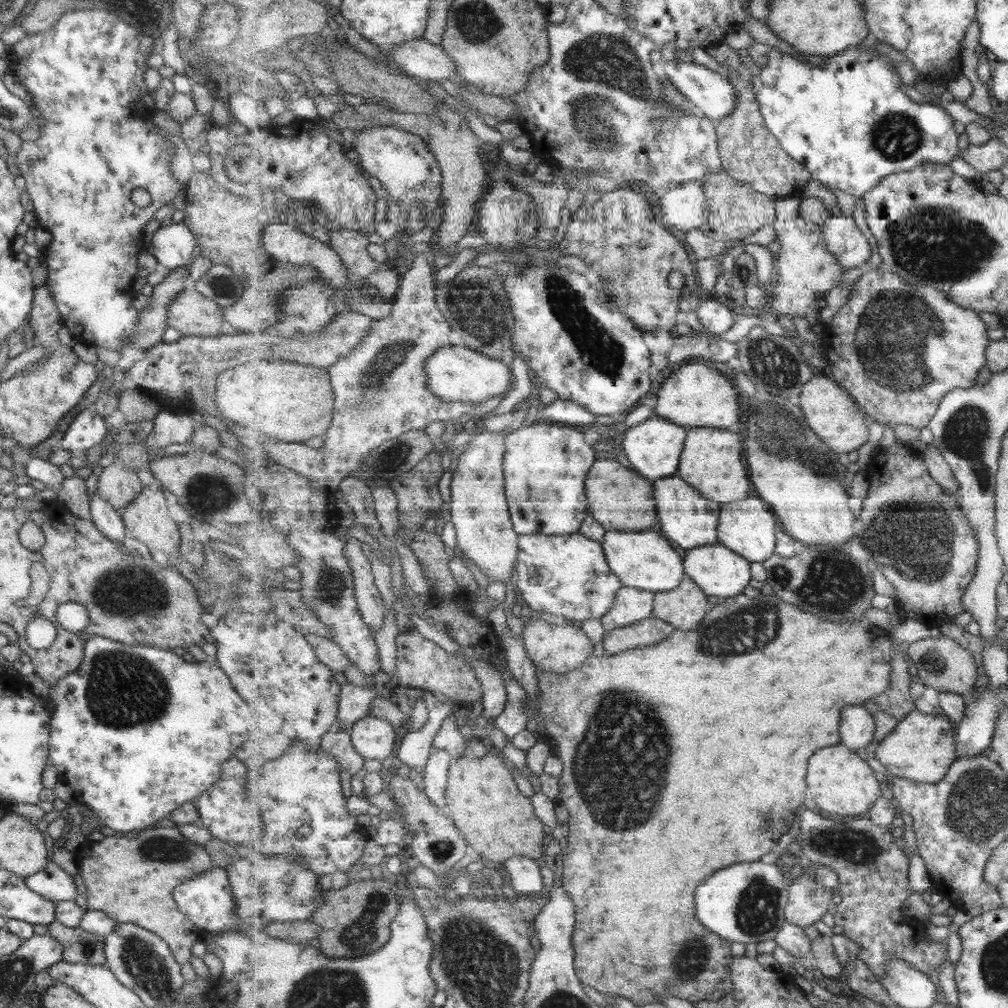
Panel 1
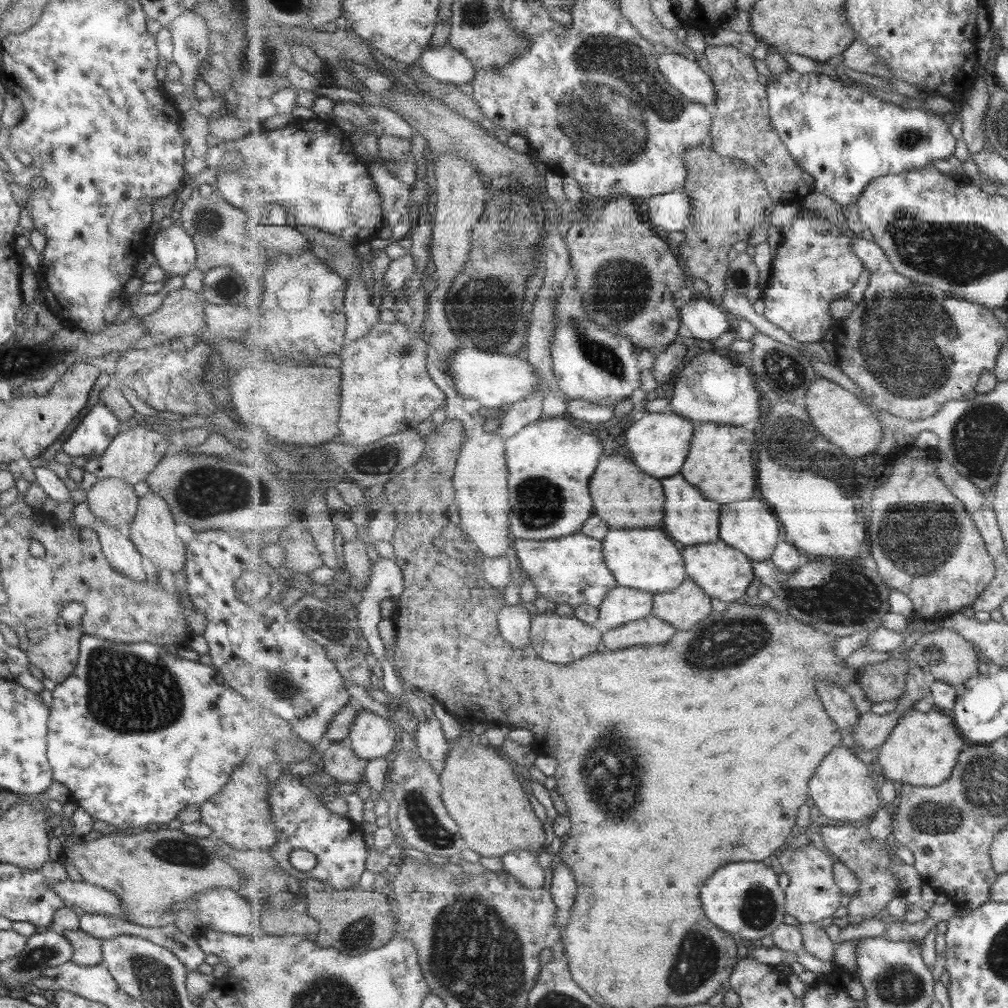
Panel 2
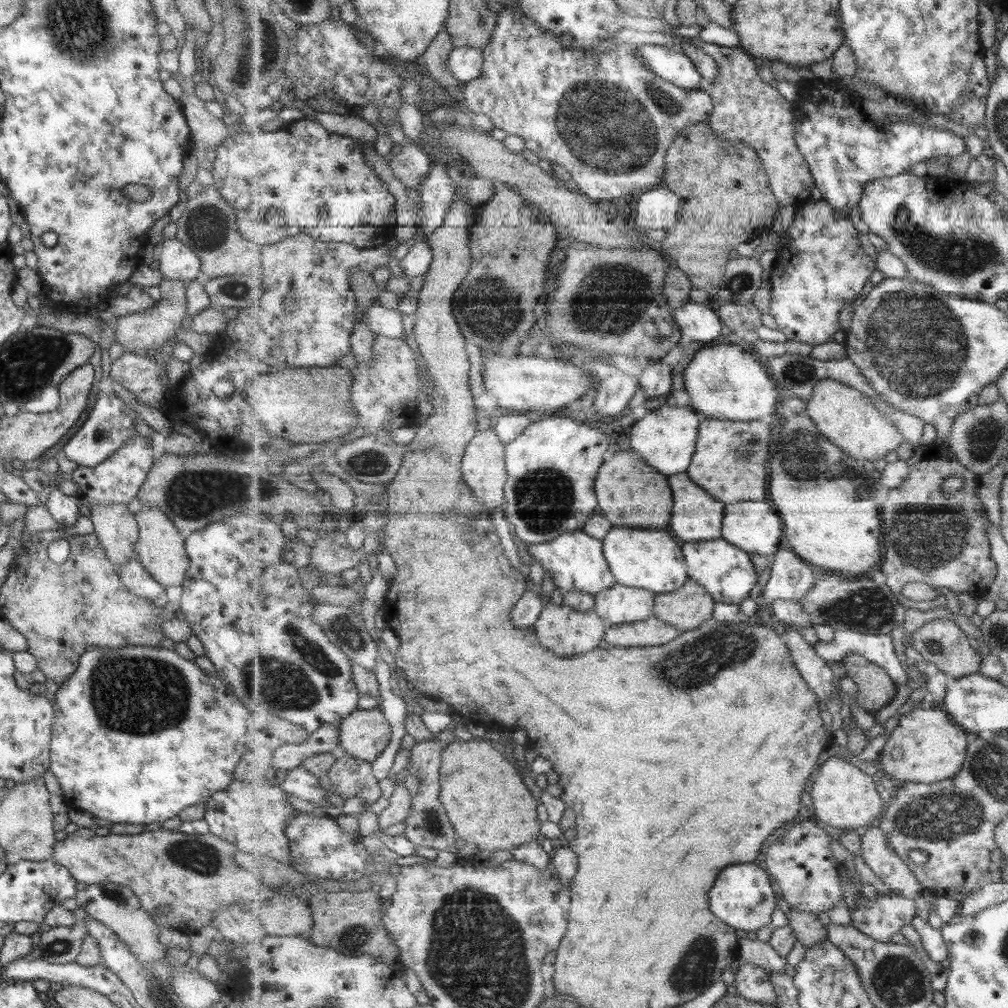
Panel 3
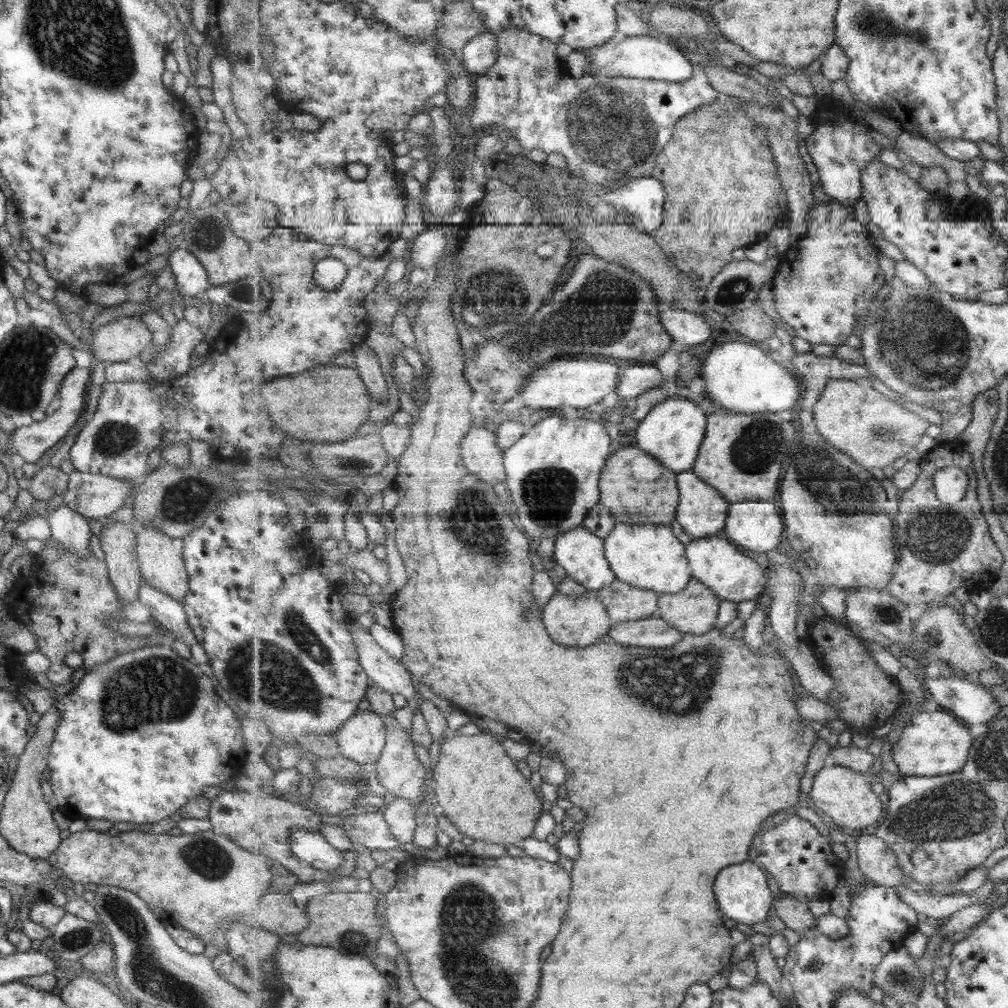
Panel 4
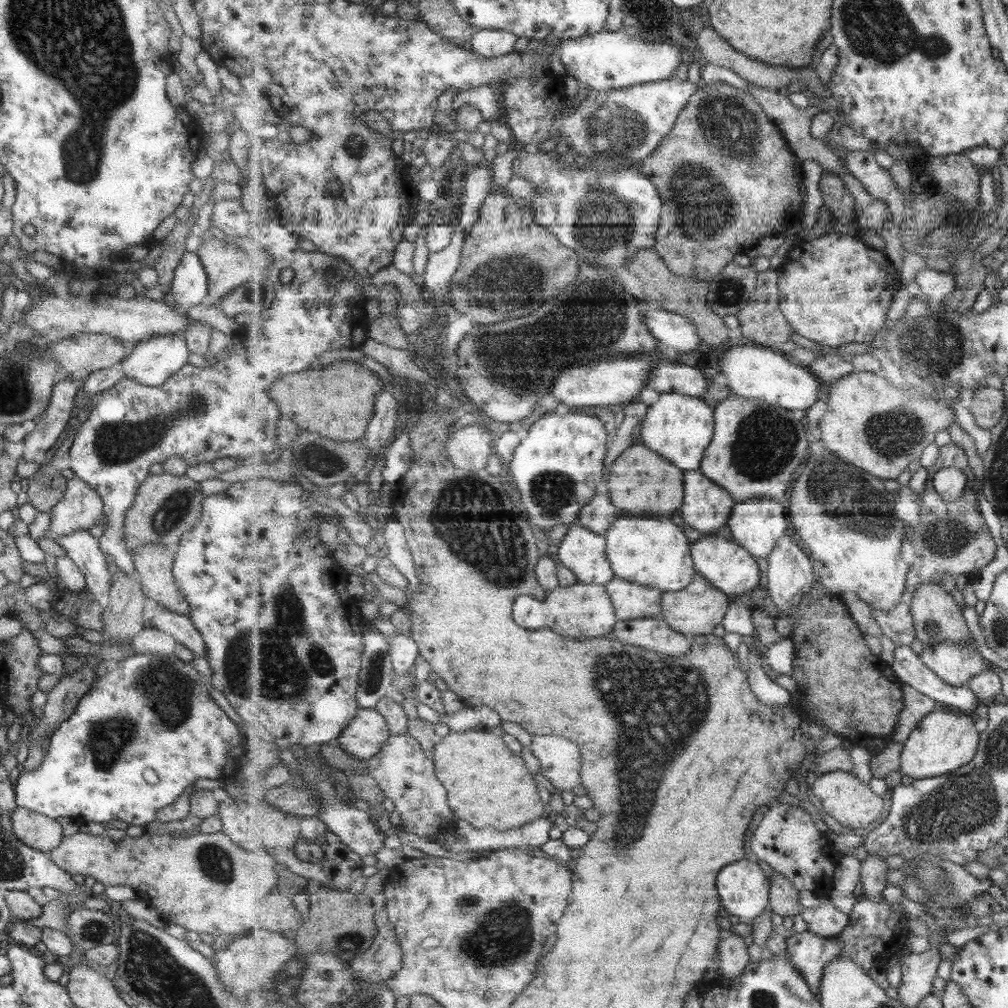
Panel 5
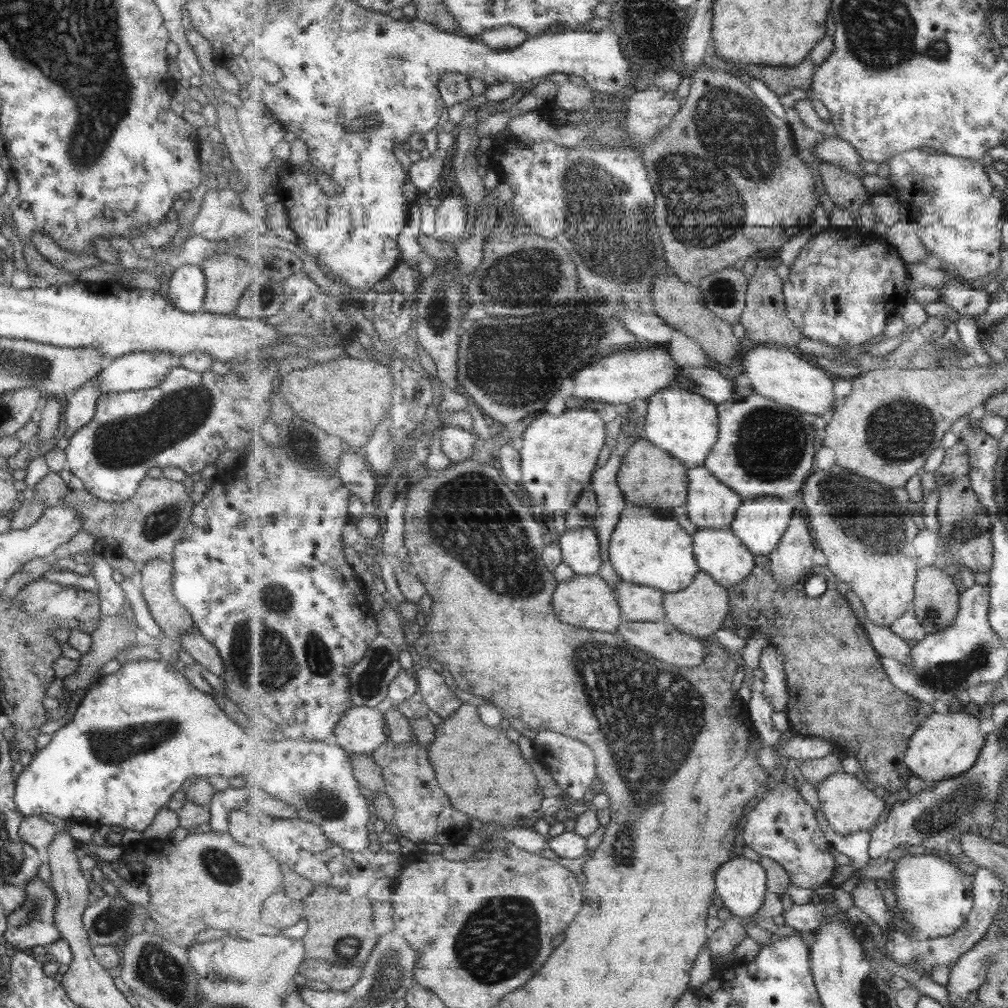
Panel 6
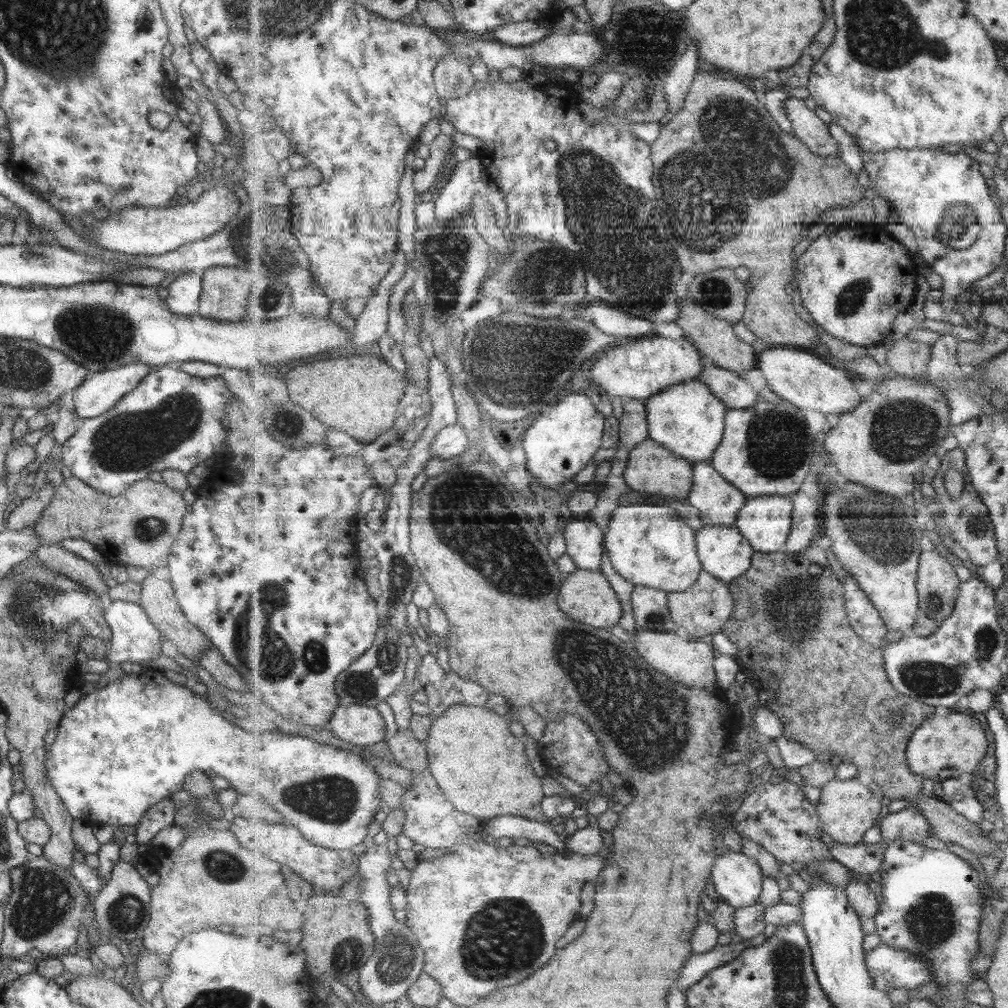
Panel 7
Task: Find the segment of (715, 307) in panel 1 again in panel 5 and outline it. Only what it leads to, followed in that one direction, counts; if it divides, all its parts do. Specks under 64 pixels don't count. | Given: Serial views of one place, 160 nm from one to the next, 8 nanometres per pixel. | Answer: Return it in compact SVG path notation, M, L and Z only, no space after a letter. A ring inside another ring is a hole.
M652 306L645 313L645 322L660 346L667 345L678 352L689 353L702 342L695 323L688 316L669 311L665 307Z

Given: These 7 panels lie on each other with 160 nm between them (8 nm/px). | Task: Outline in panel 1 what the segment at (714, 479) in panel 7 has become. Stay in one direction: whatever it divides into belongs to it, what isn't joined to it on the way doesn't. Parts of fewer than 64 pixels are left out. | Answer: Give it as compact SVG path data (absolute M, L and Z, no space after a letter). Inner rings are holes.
M677 475L657 480L655 496L657 496L659 516L661 516L661 530L665 532L665 536L669 536L669 540L677 544L677 547L687 552L693 548L713 545L718 542L720 503L703 498L693 486L689 486Z

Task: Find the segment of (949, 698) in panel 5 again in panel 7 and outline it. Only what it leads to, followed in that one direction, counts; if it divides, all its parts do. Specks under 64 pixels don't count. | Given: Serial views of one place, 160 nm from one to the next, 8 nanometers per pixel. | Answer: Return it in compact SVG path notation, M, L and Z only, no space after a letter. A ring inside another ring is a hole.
M850 574L845 580L845 590L852 627L873 646L884 648L888 644L885 636L890 630L881 618L880 612L872 604L867 593L859 586L856 578Z

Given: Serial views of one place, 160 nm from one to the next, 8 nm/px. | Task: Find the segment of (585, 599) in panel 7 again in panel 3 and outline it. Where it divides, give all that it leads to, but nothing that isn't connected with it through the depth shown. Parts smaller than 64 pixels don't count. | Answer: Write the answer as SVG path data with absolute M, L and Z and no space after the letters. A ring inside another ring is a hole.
M549 602L533 627L535 634L539 636L540 643L545 648L555 652L557 656L569 657L595 650L599 646L599 642L604 639L609 626L609 622L601 618L595 609L583 612L571 608L564 602L560 605Z

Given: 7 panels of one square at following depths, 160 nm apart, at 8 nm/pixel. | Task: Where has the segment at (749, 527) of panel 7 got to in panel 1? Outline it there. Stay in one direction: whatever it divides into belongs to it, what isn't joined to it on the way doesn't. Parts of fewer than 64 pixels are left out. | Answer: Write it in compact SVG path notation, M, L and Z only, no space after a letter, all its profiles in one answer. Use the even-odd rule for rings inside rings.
M745 498L732 503L720 503L720 524L718 527L718 542L739 553L746 560L764 564L775 555L775 532L777 519L771 512L771 505L761 498Z

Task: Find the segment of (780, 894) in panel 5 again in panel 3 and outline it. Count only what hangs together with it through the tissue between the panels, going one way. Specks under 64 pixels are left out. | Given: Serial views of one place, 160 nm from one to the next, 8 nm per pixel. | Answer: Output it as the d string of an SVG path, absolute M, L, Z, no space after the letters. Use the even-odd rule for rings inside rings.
M791 908L786 916L788 925L795 932L799 943L805 947L815 946L828 939L827 927L821 924L817 914Z

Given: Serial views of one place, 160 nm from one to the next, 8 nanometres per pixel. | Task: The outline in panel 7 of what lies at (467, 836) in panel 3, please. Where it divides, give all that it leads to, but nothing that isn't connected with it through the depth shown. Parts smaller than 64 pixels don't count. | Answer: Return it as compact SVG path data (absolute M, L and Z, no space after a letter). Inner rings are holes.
M457 704L449 707L443 716L435 717L429 738L425 741L428 768L445 796L461 812L472 814L484 822L503 815L523 816L547 822L547 816L541 811L541 802L545 798L542 777L535 774L529 763L523 739L513 736L509 728L510 720L508 716L496 714L486 706Z

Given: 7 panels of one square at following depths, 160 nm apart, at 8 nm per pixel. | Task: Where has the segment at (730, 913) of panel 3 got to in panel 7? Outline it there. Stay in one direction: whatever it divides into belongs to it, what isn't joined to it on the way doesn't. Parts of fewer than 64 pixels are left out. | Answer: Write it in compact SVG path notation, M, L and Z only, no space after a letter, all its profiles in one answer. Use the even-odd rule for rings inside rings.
M726 850L712 868L716 892L735 909L754 906L760 901L765 877L758 860L741 851Z

